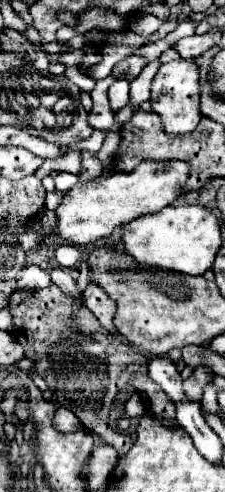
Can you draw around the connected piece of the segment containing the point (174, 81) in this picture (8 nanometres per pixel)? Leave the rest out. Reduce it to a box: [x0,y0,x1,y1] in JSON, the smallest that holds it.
[150,60,202,134]

